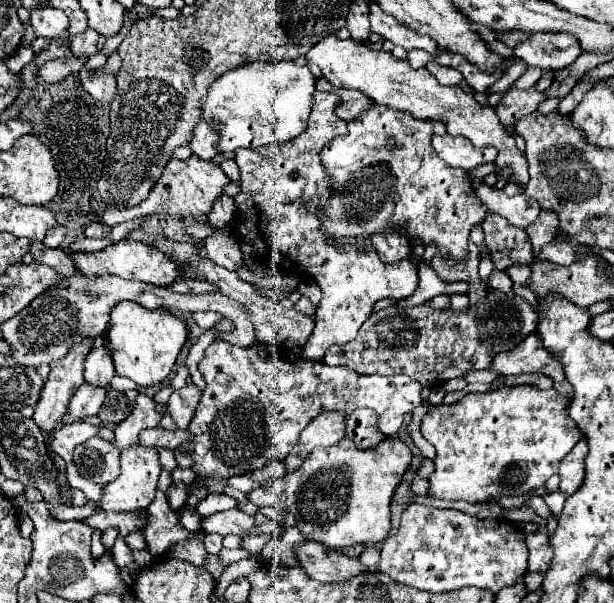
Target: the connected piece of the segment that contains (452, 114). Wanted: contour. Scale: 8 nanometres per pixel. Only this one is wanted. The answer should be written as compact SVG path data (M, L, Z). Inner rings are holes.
M336 34L330 38L322 38L322 42L314 44L310 52L306 52L306 60L320 66L322 74L334 84L344 88L358 88L366 96L370 96L376 104L384 104L394 110L410 112L414 118L434 118L446 124L448 134L452 136L466 136L472 144L488 146L492 144L498 150L496 170L494 176L500 180L502 170L510 168L508 182L516 184L518 190L524 190L530 176L528 176L528 162L524 154L516 148L514 134L506 132L506 126L500 122L496 110L488 104L480 104L474 100L472 94L464 92L460 86L442 86L426 68L412 68L408 60L398 60L392 52L386 50L372 50L364 42L356 42L352 38L340 40Z

